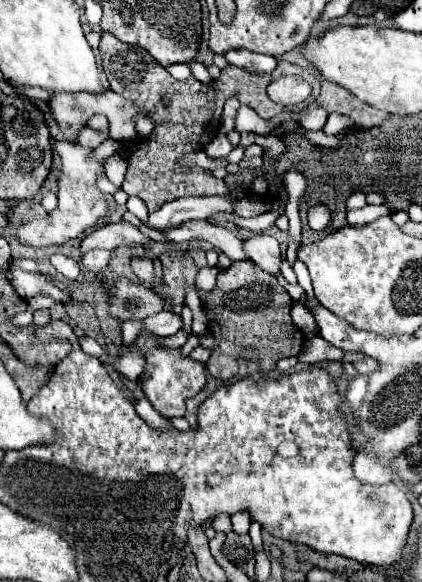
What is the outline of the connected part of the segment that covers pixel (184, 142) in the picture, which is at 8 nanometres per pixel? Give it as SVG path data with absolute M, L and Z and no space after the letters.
M102 33L100 41L100 55L104 63L104 73L108 77L110 89L124 95L126 99L138 101L142 105L144 115L152 117L156 123L152 135L146 139L148 145L138 145L136 151L130 153L128 159L128 171L126 179L122 183L122 189L128 195L140 197L148 211L160 209L168 201L176 201L180 197L190 197L190 195L228 195L226 183L222 179L212 177L204 169L180 169L176 161L184 153L200 151L204 145L208 145L220 127L220 115L222 115L222 105L228 97L236 95L240 103L250 105L262 119L270 119L278 113L284 111L296 111L294 107L284 107L274 103L266 87L272 81L272 77L258 77L252 73L246 73L242 69L236 69L234 65L226 67L222 71L222 77L212 81L210 85L200 83L198 79L190 77L186 81L174 79L160 63L152 59L152 55L138 47L138 45L126 45L118 39L114 39L112 33Z

